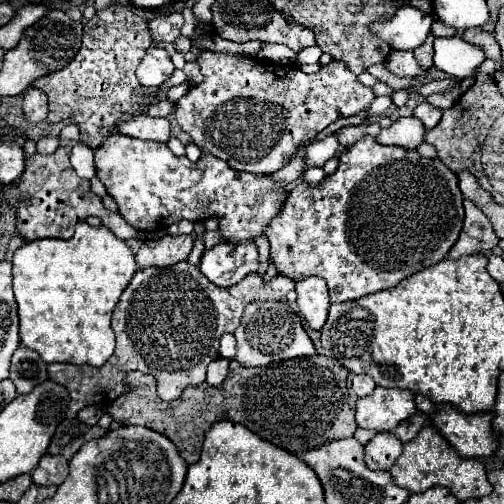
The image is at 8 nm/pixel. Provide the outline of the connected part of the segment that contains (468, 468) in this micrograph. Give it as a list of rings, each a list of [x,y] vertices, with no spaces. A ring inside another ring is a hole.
[[[424,426],[420,434],[404,444],[404,452],[390,468],[390,474],[396,482],[396,486],[406,488],[412,494],[426,492],[434,486],[448,488],[458,502],[470,500],[470,498],[482,498],[492,492],[492,484],[486,478],[486,466],[480,458],[464,458],[460,456],[438,432],[434,426]]]

